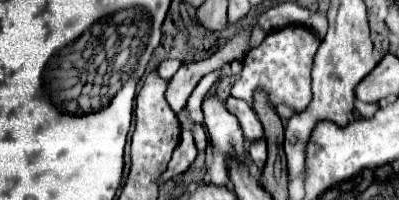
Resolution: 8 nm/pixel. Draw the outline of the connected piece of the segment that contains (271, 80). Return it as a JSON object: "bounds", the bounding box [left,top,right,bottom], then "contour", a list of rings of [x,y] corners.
{"bounds":[232,26,320,112],"contour":[[[286,26],[282,30],[270,32],[260,46],[252,48],[246,58],[244,58],[244,68],[240,78],[236,80],[232,88],[234,98],[242,98],[248,104],[252,104],[252,94],[254,90],[264,90],[274,106],[278,104],[288,104],[296,112],[306,110],[306,106],[312,100],[310,92],[310,70],[312,70],[312,60],[314,54],[320,46],[320,40],[310,32],[306,26]]]}

